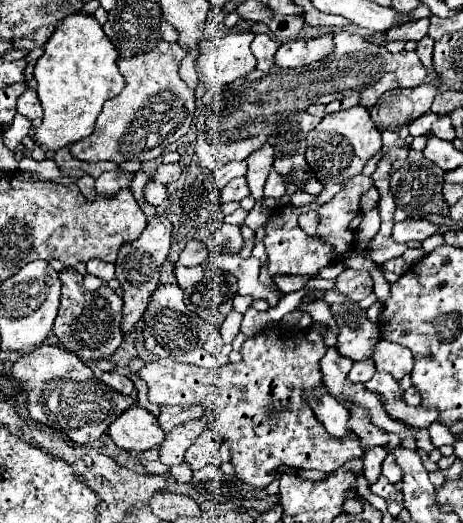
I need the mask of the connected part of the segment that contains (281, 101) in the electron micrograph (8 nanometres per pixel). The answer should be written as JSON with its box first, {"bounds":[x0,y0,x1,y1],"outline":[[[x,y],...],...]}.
{"bounds":[195,32,441,170],"outline":[[[349,32],[335,34],[333,44],[335,44],[333,52],[329,56],[325,56],[325,60],[319,60],[317,64],[309,64],[299,70],[281,70],[281,68],[273,68],[269,72],[255,70],[249,76],[235,80],[223,88],[205,92],[201,98],[201,104],[199,104],[197,120],[195,120],[195,128],[197,128],[195,154],[199,158],[199,164],[207,166],[209,170],[217,170],[231,160],[245,160],[251,152],[261,148],[261,144],[265,144],[265,140],[267,140],[265,136],[271,136],[273,128],[279,126],[281,122],[285,122],[293,112],[307,110],[307,106],[311,106],[311,104],[329,104],[329,102],[341,100],[353,92],[363,92],[365,88],[373,86],[389,72],[393,72],[397,76],[399,88],[411,88],[411,86],[419,86],[423,82],[429,82],[435,88],[441,86],[441,78],[437,76],[437,72],[425,70],[415,52],[403,50],[399,54],[391,54],[385,46],[371,44],[365,38],[361,38],[357,34],[349,34]]]}

